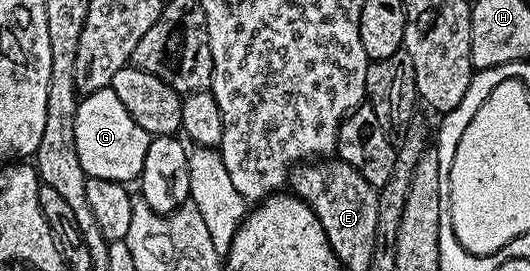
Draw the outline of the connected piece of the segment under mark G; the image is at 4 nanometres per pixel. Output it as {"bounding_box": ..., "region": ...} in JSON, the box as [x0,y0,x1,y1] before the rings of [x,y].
{"bounding_box":[74,87,152,184],"region":[[[108,87],[80,99],[74,121],[74,139],[77,158],[88,178],[129,184],[131,180],[136,181],[140,177],[152,135],[133,120],[125,104],[118,99],[117,92]]]}

